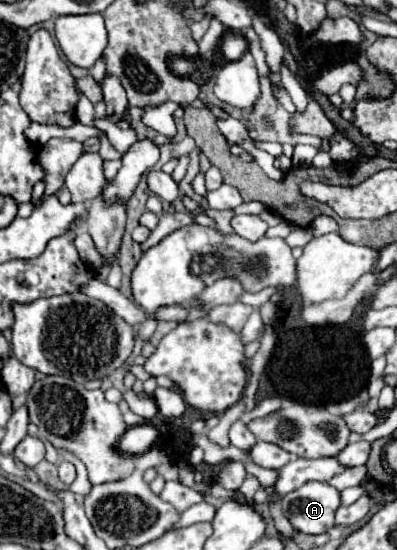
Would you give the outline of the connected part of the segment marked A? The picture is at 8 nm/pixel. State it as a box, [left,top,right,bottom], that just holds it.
[283,482,341,534]

